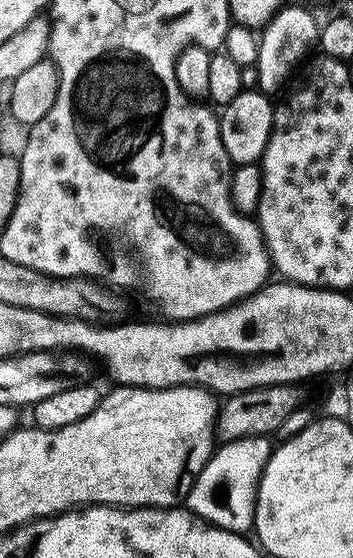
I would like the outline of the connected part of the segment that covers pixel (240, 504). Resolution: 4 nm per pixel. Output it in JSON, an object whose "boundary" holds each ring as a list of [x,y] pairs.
{"boundary":[[[265,436],[248,437],[218,445],[209,458],[208,464],[199,472],[192,488],[189,489],[188,509],[209,525],[218,526],[221,530],[229,530],[232,534],[244,535],[252,531],[253,517],[257,511],[257,486],[261,483],[261,474],[265,471],[271,453],[269,441],[270,439]]]}

